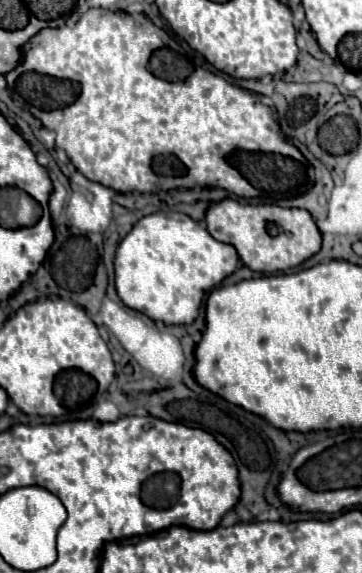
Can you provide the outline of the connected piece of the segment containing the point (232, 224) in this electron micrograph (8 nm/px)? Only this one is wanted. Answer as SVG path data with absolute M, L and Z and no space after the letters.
M225 198L207 208L205 226L215 240L235 246L243 264L255 272L279 272L295 268L321 248L321 232L317 230L313 216L301 208L241 204L237 200Z

